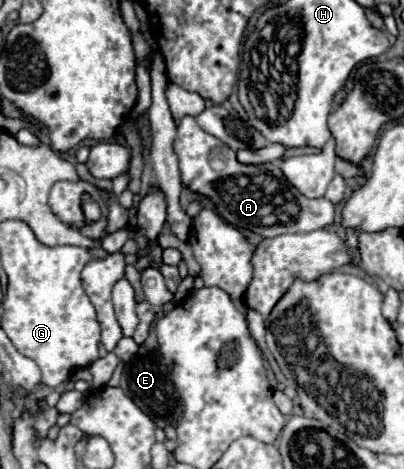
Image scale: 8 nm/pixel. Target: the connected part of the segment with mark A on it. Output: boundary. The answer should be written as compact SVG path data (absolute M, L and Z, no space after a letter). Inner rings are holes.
M184 117L178 121L174 149L180 159L182 183L192 191L210 197L220 217L224 217L230 225L254 231L262 237L276 237L282 233L308 233L324 229L334 221L334 205L328 199L308 199L298 193L276 163L264 163L260 167L242 165L236 161L236 151L230 151L232 159L216 155L218 145L222 143L200 129L194 117ZM276 195L278 203L274 199Z

